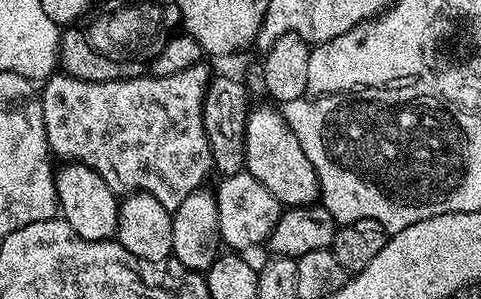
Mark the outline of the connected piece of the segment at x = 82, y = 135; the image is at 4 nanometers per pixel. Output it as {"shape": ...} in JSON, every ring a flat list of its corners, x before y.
{"shape":[[207,64,186,67,174,75,153,77,145,75,129,81,94,83,74,79,60,71,43,82,40,102,49,150,68,163,88,165,117,195,149,193,169,211,176,210,192,192,199,190,208,172,213,172,212,152,202,123,204,96,208,90,210,72]]}

